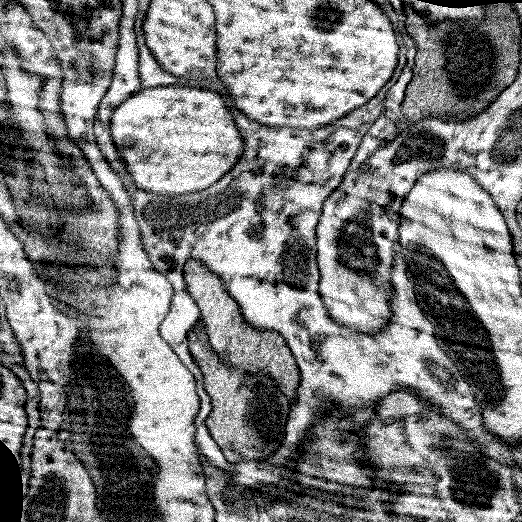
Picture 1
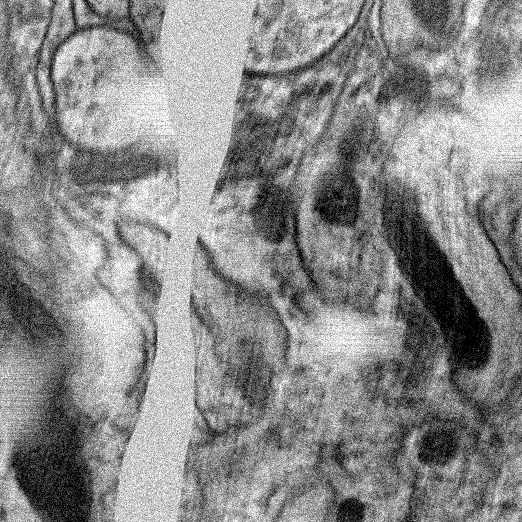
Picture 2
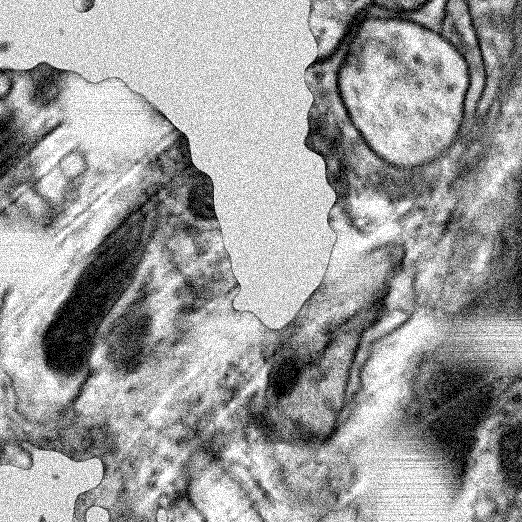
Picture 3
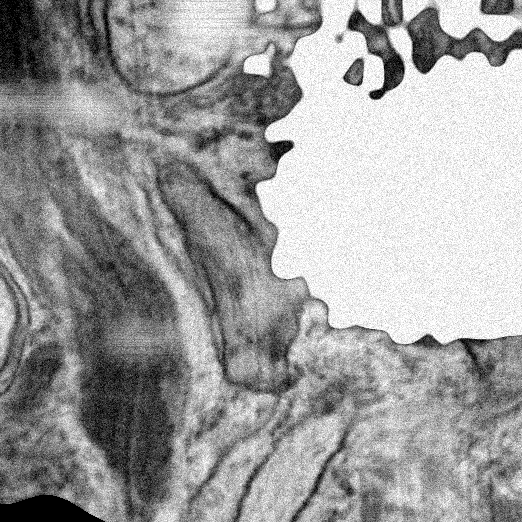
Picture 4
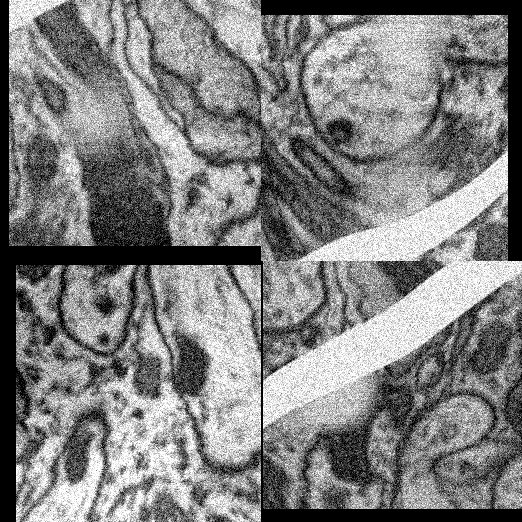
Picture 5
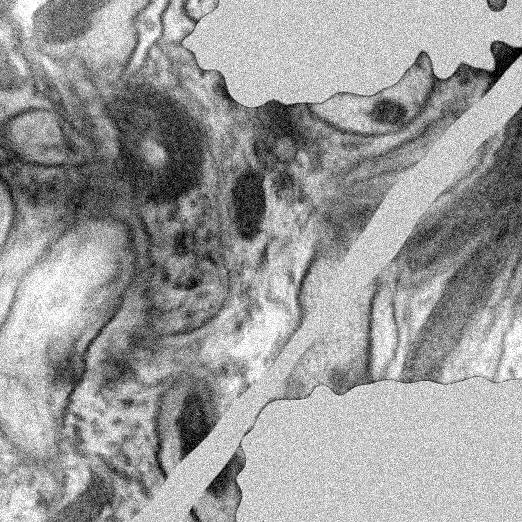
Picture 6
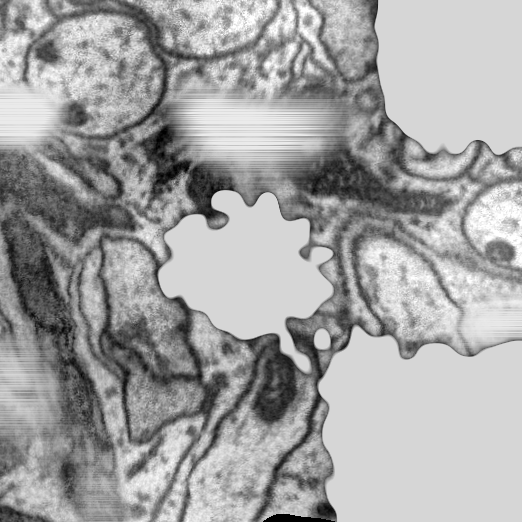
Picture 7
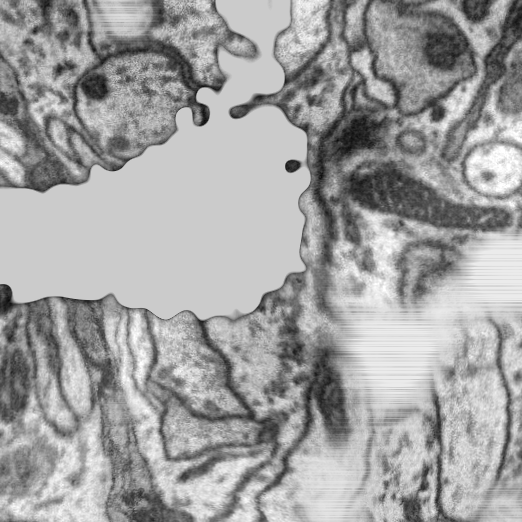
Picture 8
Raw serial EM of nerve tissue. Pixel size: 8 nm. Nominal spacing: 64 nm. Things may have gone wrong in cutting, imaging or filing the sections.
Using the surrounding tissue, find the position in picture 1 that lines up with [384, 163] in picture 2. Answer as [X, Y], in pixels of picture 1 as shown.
[402, 227]

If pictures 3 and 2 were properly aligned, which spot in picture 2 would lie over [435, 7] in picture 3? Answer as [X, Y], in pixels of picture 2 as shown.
[81, 5]

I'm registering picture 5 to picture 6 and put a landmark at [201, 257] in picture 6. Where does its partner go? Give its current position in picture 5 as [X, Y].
[99, 282]

